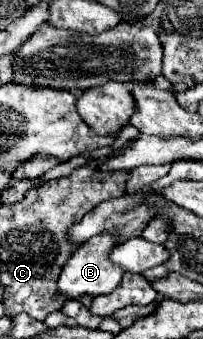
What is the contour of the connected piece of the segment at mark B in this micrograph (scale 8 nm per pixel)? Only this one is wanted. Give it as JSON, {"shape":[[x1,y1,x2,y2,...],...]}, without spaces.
{"shape":[[109,233,109,235,95,235,93,239,85,241,75,255,69,259,69,263,63,267,61,275,59,275,59,289,63,295,67,295,69,299,79,299,85,293,91,293,93,297,97,295,105,295,111,293,123,277,123,267,117,267,111,263,109,255,113,251,115,245,119,245,119,239,113,239,113,235,117,233]]}

